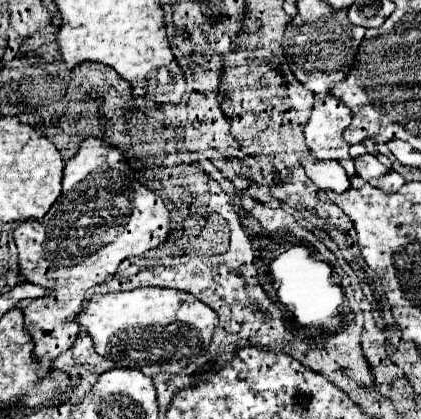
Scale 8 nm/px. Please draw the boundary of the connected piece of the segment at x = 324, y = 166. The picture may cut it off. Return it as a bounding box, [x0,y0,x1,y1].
[303,155,349,193]

